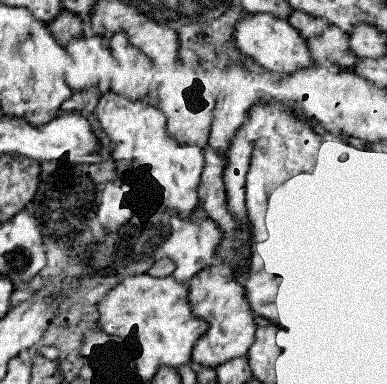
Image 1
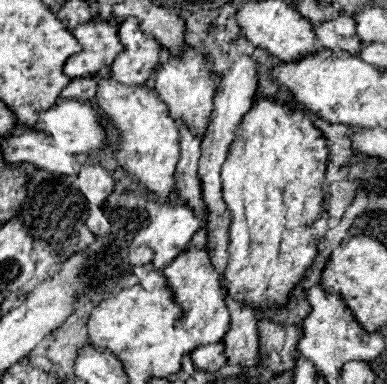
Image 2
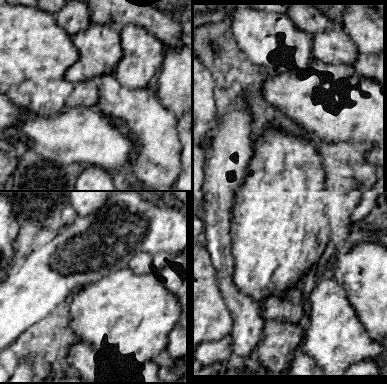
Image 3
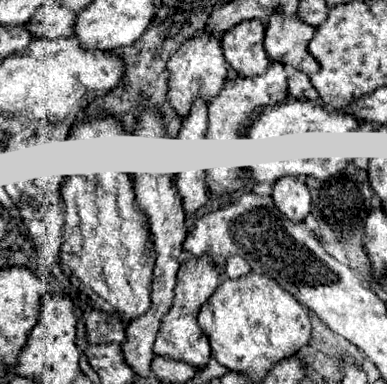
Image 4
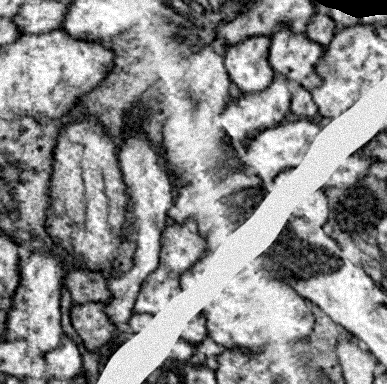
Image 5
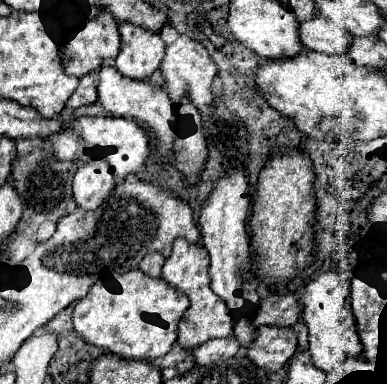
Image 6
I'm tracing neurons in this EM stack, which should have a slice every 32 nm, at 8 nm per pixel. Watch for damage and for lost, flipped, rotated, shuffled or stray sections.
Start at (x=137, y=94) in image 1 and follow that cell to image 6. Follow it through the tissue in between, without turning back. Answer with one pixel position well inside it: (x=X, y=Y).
(x=142, y=52)

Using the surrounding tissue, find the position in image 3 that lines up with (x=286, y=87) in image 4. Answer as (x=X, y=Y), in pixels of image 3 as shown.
(x=97, y=95)

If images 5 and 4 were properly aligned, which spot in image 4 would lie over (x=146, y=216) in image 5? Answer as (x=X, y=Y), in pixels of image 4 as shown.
(x=162, y=252)

